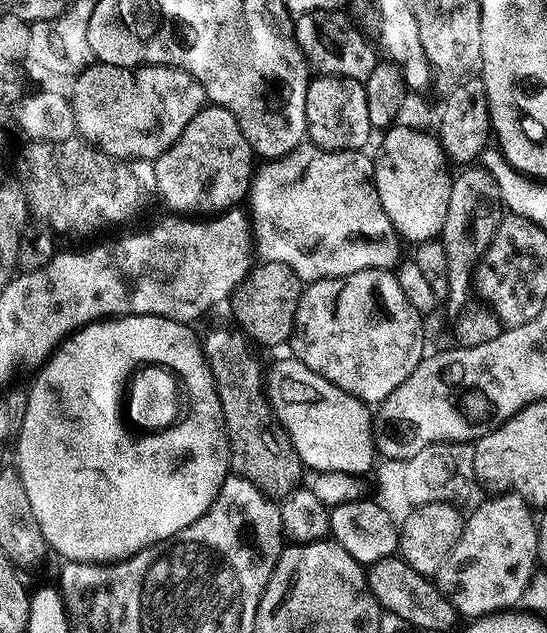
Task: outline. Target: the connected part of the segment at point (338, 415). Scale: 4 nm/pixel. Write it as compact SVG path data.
M294 358L279 360L269 368L265 387L274 419L287 432L304 469L359 478L362 472L370 473L376 467L372 409L362 400L333 386L333 382L321 378L321 374Z

